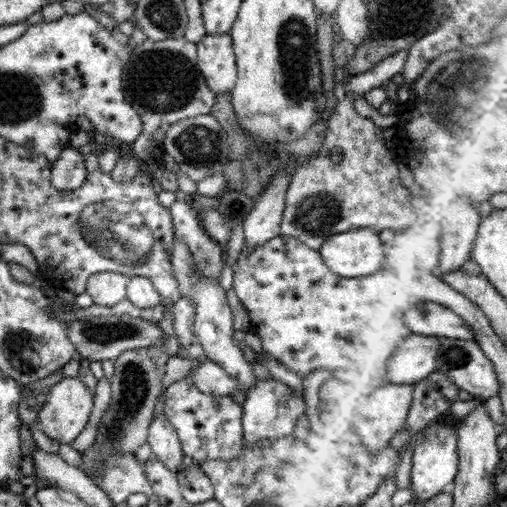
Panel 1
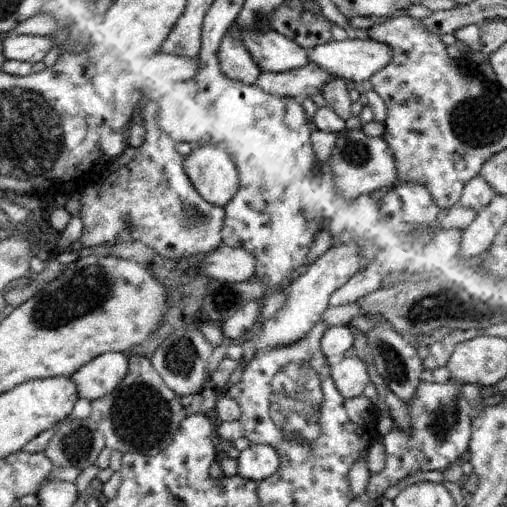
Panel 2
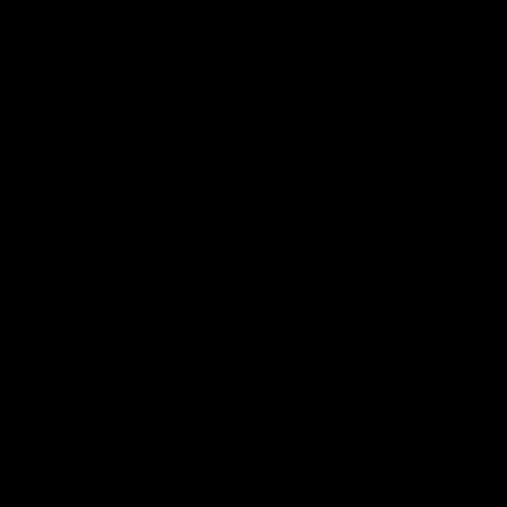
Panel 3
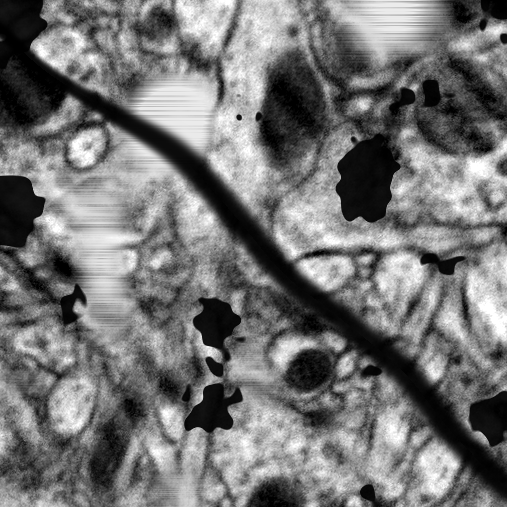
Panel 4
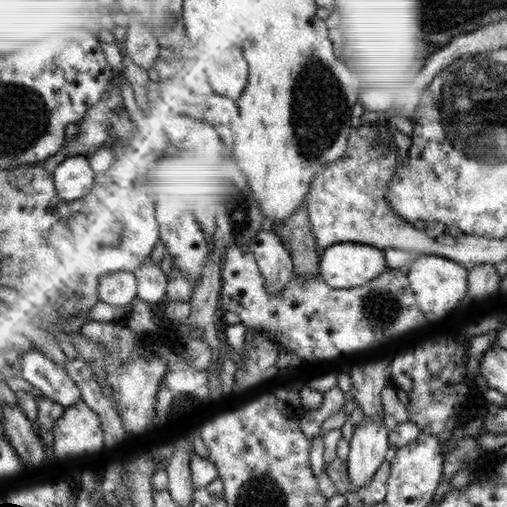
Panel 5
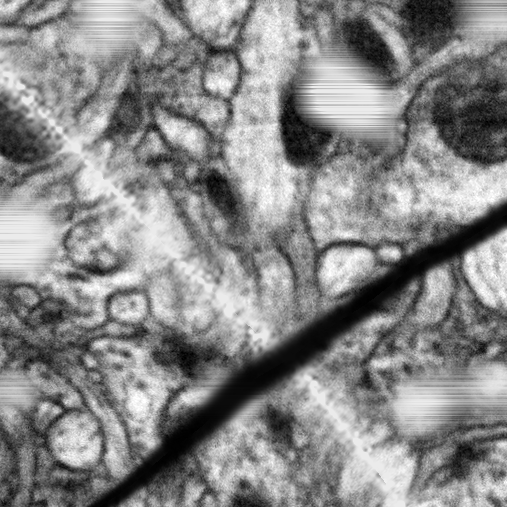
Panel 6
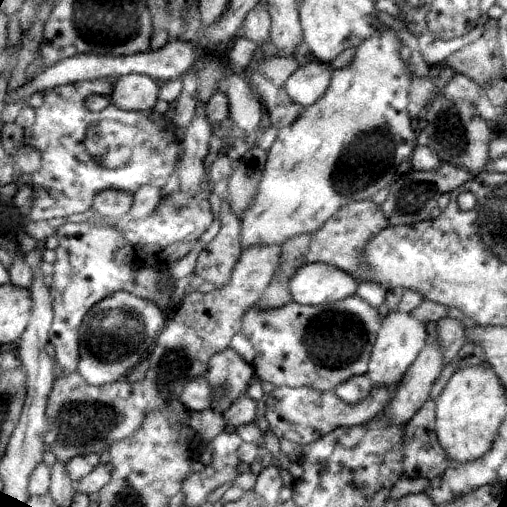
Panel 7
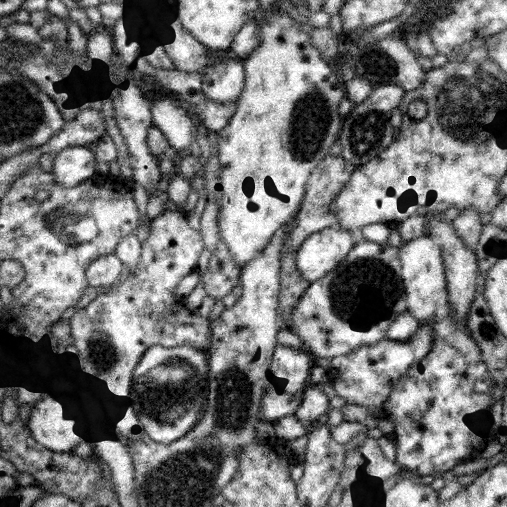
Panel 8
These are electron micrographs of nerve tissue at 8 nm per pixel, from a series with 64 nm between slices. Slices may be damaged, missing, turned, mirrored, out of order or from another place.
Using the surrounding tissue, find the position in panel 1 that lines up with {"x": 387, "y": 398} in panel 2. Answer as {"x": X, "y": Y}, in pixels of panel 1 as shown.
{"x": 70, "y": 313}

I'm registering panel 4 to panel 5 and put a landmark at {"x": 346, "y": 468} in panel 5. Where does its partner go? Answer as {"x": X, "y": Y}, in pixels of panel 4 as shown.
{"x": 364, "y": 467}

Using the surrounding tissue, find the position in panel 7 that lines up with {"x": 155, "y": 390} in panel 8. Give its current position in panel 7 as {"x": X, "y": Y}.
{"x": 103, "y": 329}

